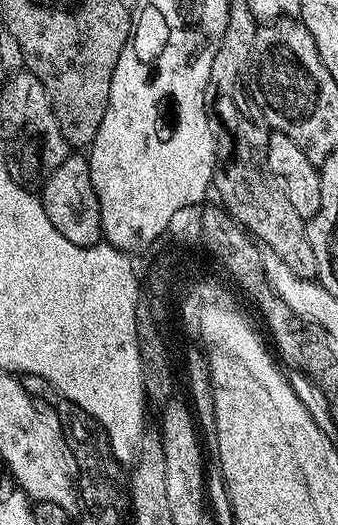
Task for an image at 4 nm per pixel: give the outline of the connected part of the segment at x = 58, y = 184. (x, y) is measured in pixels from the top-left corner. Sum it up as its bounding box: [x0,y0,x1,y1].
[39,155,102,249]

